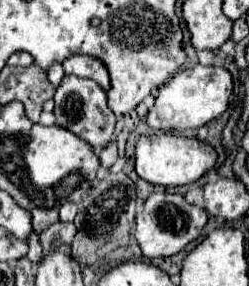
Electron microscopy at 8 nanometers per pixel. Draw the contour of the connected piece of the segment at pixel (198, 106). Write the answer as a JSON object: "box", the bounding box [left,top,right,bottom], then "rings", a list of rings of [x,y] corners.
{"box":[147,66,233,130],"rings":[[[193,66],[175,74],[165,88],[159,90],[155,106],[147,114],[147,124],[157,130],[187,130],[201,128],[207,122],[219,118],[229,108],[229,96],[233,94],[233,76],[221,66]]]}

